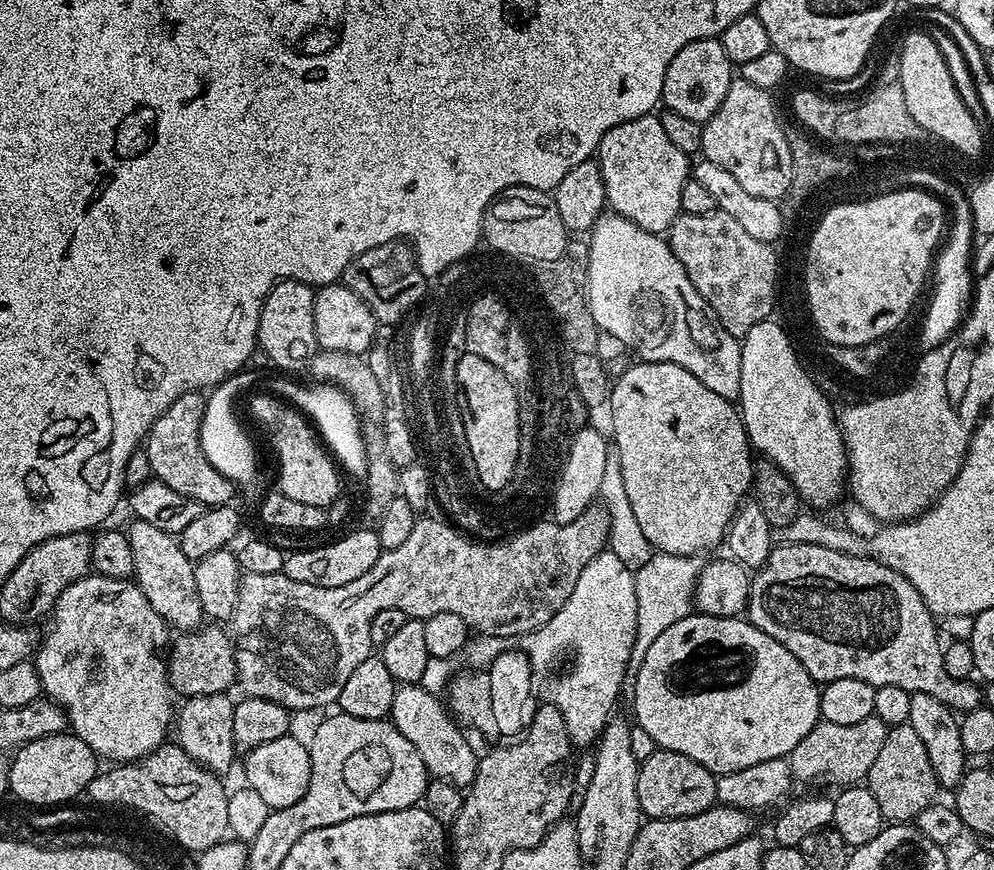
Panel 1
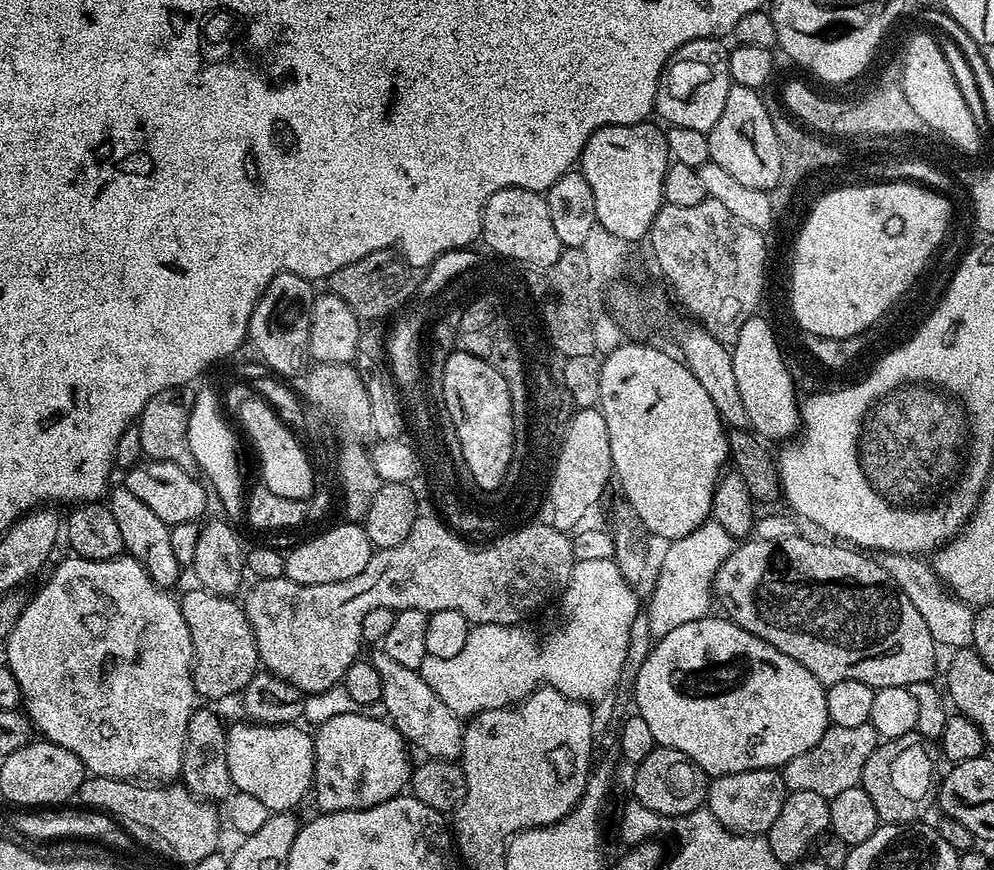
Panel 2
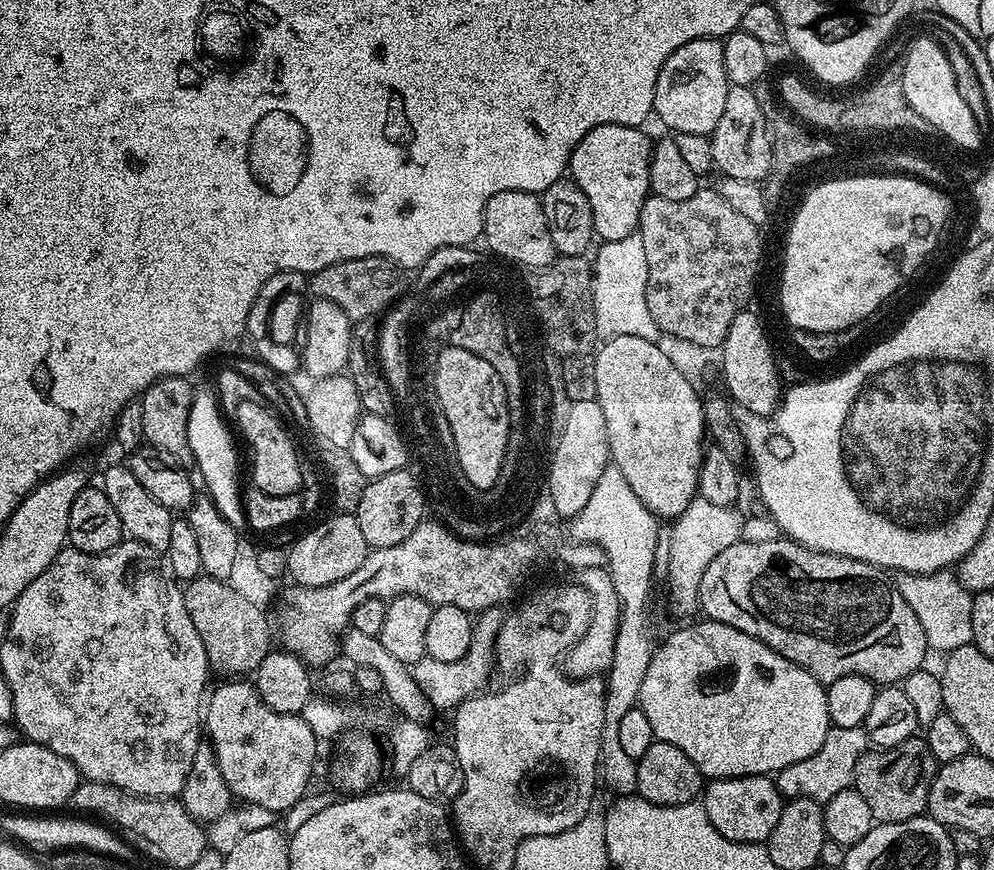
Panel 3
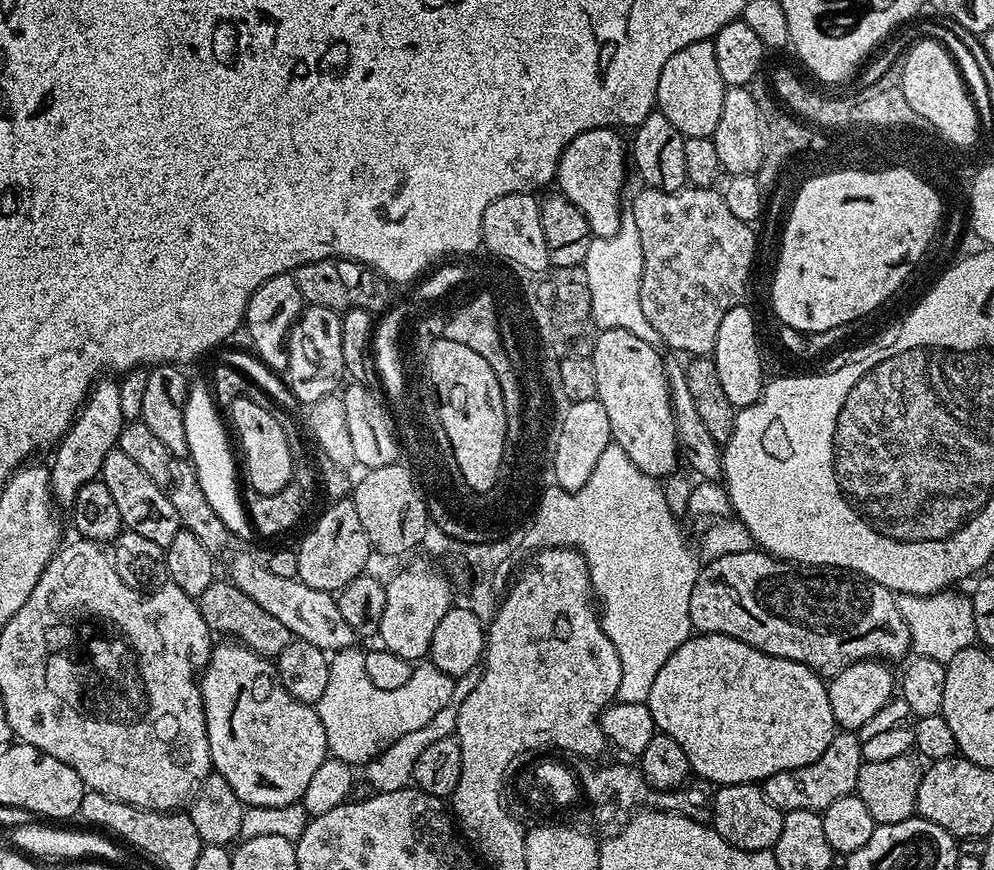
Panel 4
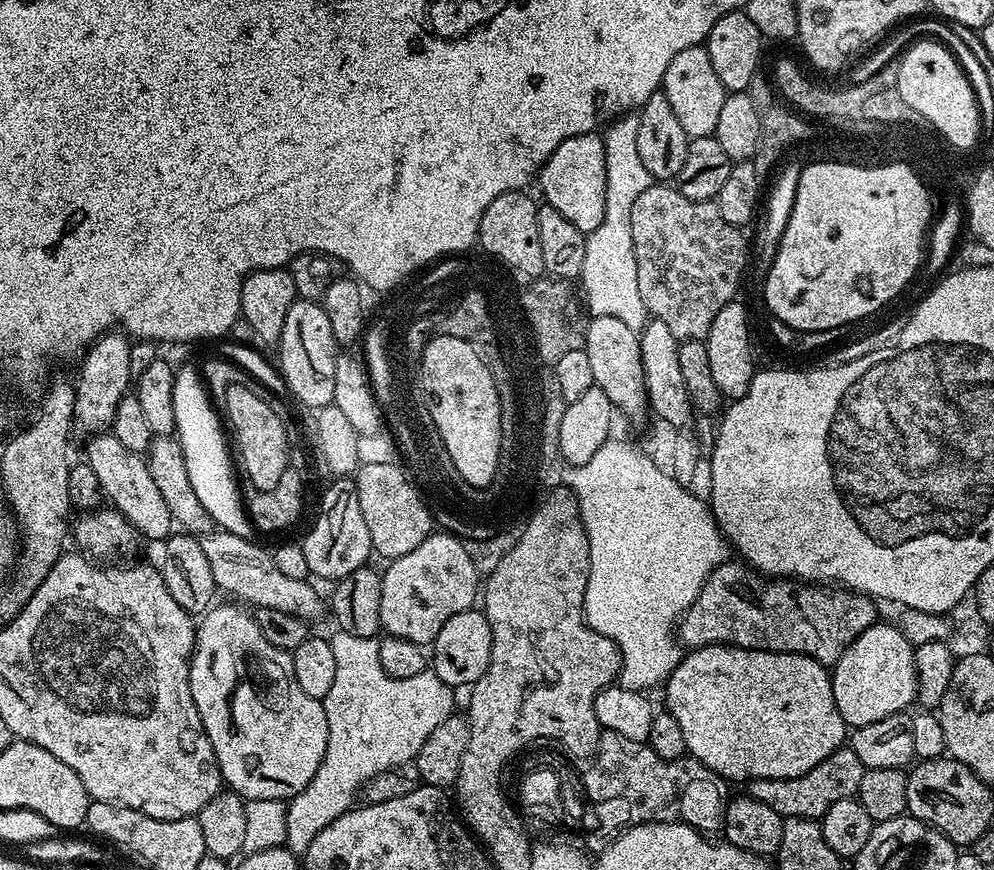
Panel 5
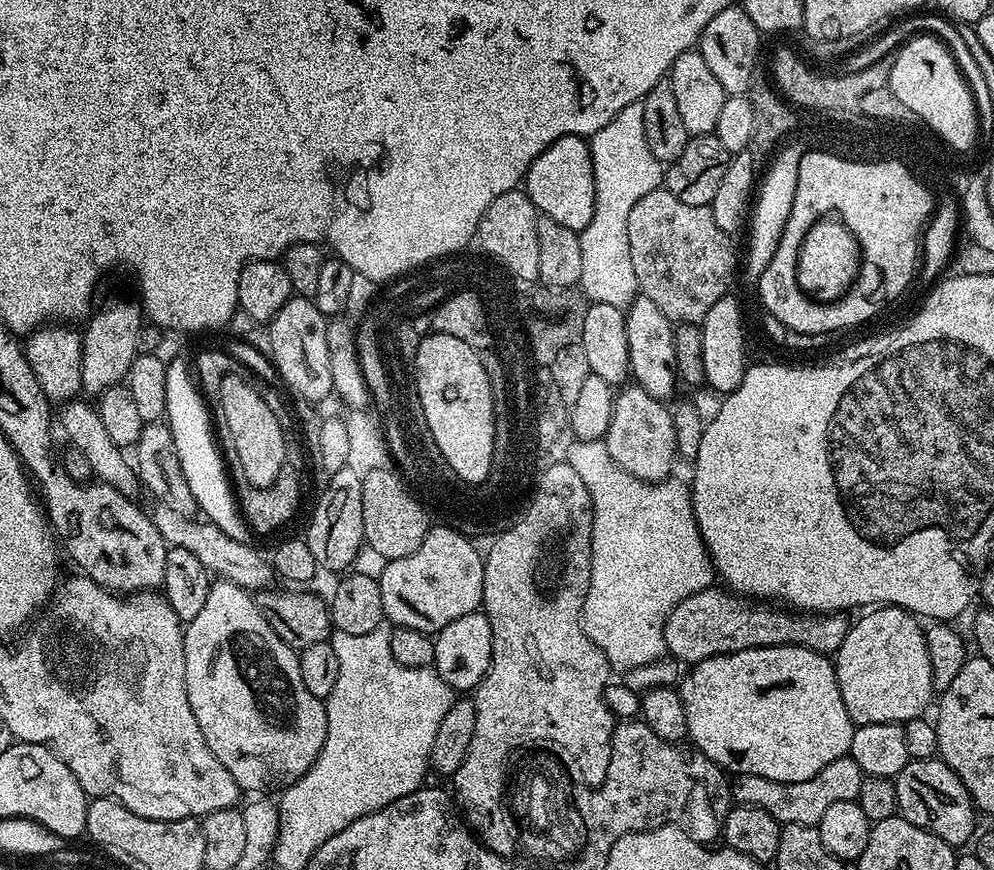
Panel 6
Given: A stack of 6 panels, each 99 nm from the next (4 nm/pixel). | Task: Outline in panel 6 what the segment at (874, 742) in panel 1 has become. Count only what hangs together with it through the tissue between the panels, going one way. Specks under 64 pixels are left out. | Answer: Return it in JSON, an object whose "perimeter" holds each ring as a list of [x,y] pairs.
{"perimeter":[[[851,755],[838,758],[830,762],[830,766],[822,766],[814,778],[806,778],[806,782],[774,782],[770,778],[761,776],[736,776],[731,781],[732,799],[737,805],[745,804],[766,810],[779,822],[786,824],[819,825],[822,814],[826,809],[834,806],[834,802],[859,801],[862,782],[865,774],[854,762]]]}

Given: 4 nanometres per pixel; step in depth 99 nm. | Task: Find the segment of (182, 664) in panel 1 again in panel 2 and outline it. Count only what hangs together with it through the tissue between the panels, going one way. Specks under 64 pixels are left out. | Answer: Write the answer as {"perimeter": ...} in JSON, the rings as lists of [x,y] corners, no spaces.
{"perimeter":[[[192,586],[185,596],[179,597],[182,618],[186,618],[186,626],[190,626],[192,638],[192,681],[196,687],[197,697],[208,700],[220,700],[223,696],[232,696],[243,693],[244,687],[255,678],[261,667],[260,655],[256,639],[248,616],[239,603],[235,604],[232,596],[219,596],[217,592],[208,592],[205,588]]]}

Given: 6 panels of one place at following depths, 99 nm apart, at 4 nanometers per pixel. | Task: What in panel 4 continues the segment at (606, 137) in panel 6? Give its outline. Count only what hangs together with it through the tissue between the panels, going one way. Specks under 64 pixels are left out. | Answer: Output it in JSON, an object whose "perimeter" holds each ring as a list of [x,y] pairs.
{"perimeter":[[[625,215],[621,219],[620,229],[613,236],[597,236],[589,240],[582,267],[588,279],[592,320],[597,329],[630,330],[630,334],[634,334],[634,338],[642,338],[642,342],[661,343],[658,330],[654,330],[646,314],[642,314],[642,246],[632,215]]]}

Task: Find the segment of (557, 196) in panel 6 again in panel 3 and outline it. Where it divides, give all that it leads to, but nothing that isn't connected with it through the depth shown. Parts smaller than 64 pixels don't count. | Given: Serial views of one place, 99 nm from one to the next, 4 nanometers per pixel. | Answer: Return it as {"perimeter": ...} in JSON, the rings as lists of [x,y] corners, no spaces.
{"perimeter":[[[603,124],[590,130],[572,151],[570,179],[586,194],[594,214],[596,236],[601,241],[621,240],[640,227],[640,211],[650,195],[648,179],[654,147],[644,130],[640,126]]]}

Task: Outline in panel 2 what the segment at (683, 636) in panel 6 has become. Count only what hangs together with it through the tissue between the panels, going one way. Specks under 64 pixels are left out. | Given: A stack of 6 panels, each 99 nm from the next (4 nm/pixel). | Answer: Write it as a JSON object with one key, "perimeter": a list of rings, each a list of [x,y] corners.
{"perimeter":[[[797,534],[790,538],[778,538],[777,540],[757,540],[755,538],[745,539],[733,547],[732,552],[722,562],[721,568],[717,570],[716,577],[713,578],[712,591],[715,599],[720,600],[720,604],[725,608],[723,611],[730,614],[738,626],[742,626],[750,634],[758,638],[768,640],[770,646],[782,650],[786,658],[794,658],[798,666],[806,666],[814,678],[822,685],[833,684],[834,682],[866,682],[866,686],[872,689],[885,688],[886,686],[902,686],[907,688],[909,684],[926,684],[933,679],[936,672],[936,651],[938,645],[932,640],[930,631],[926,628],[926,623],[922,620],[922,615],[914,608],[914,605],[898,585],[891,580],[890,574],[882,570],[881,566],[875,564],[871,555],[857,550],[852,546],[845,546],[840,542],[828,542],[832,544],[819,544],[816,540],[807,540],[803,534]]]}

